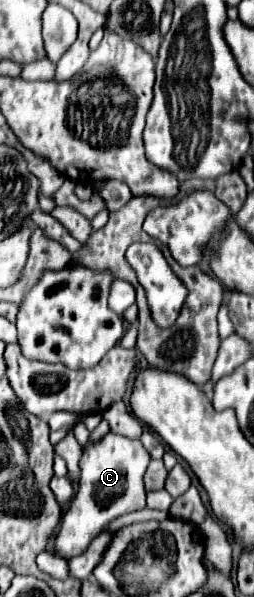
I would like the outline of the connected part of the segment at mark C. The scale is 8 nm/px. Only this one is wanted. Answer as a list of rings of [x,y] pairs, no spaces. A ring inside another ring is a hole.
[[[107,432],[99,442],[89,442],[83,446],[83,456],[79,460],[79,490],[71,500],[69,510],[63,514],[55,536],[55,552],[59,556],[73,558],[83,554],[89,542],[99,536],[113,518],[145,508],[143,474],[149,460],[151,456],[139,440],[129,440],[115,432]]]

